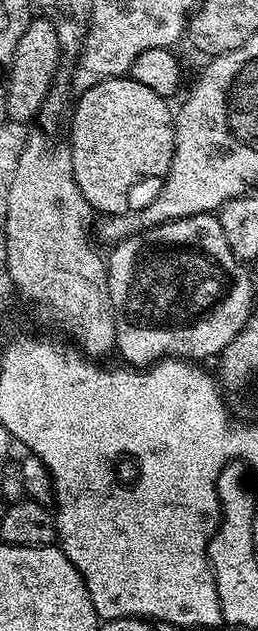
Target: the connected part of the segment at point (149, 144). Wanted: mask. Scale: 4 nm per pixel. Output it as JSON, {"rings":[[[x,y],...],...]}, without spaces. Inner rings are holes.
{"rings":[[[110,77],[93,87],[82,90],[78,94],[79,102],[74,102],[71,117],[71,158],[73,159],[73,175],[77,179],[77,187],[81,187],[81,195],[99,215],[126,213],[131,201],[131,188],[142,183],[146,177],[162,179],[167,176],[173,151],[175,150],[175,122],[173,109],[157,91],[149,91],[142,83],[130,77]]]}

